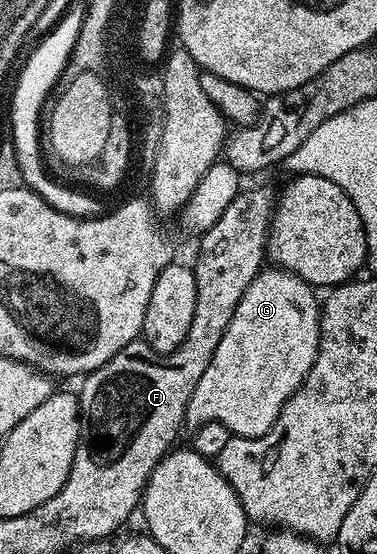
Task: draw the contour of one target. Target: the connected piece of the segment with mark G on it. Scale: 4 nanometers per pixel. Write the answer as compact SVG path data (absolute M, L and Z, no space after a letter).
M263 269L253 278L251 285L247 285L247 293L243 293L239 305L235 305L235 313L231 317L231 321L227 325L227 329L223 333L219 345L215 345L215 353L211 357L207 369L203 369L203 377L199 377L199 385L195 385L195 393L191 393L191 401L187 401L185 423L190 428L207 425L207 421L219 421L219 425L227 425L230 436L240 437L242 439L258 439L263 433L267 433L267 429L271 429L271 425L275 425L275 421L281 416L281 410L285 402L305 382L311 365L315 365L317 351L321 348L321 309L319 306L319 295L318 299L317 295L318 292L314 288L303 282L298 275L292 275L289 271Z

